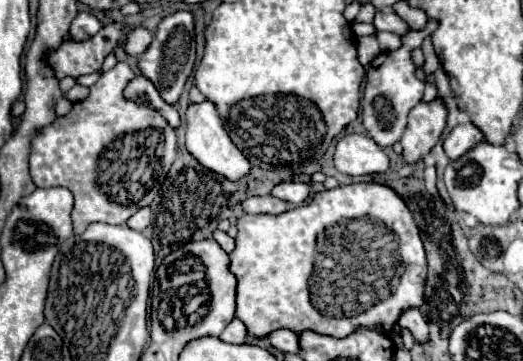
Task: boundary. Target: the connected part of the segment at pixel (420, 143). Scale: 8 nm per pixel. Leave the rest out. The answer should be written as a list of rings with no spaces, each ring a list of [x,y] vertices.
[[[439,99],[419,103],[411,109],[405,133],[401,137],[403,159],[407,163],[419,163],[425,159],[425,155],[429,155],[445,129],[445,119],[447,109]]]

